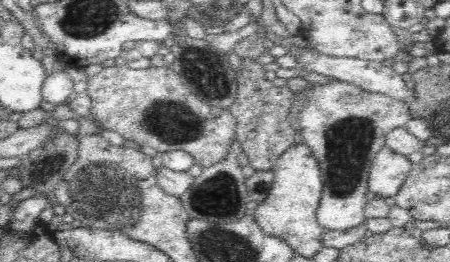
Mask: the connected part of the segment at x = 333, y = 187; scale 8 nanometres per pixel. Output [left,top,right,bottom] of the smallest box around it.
[289,81,412,233]

